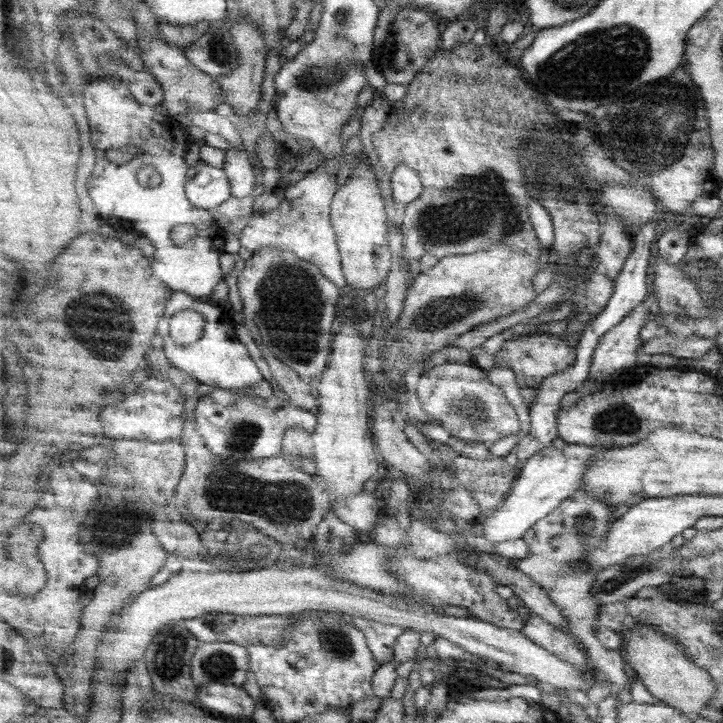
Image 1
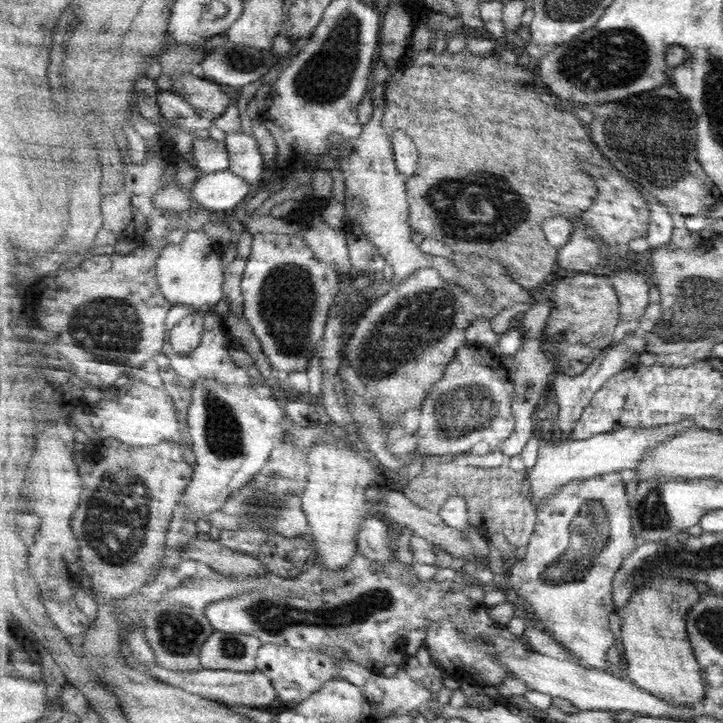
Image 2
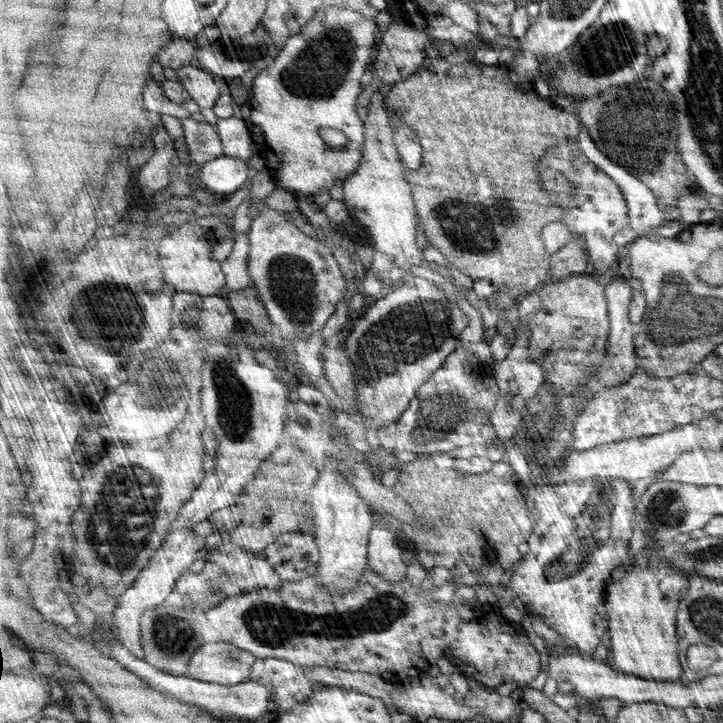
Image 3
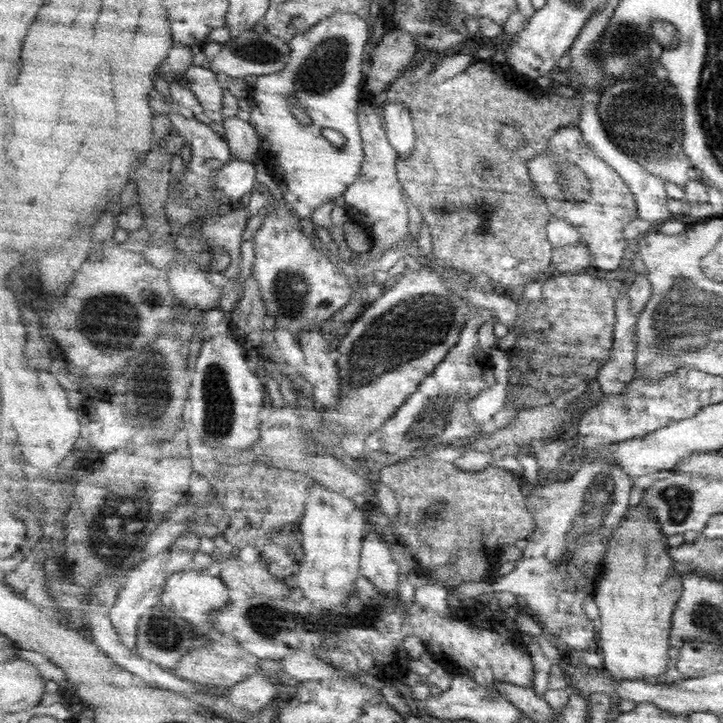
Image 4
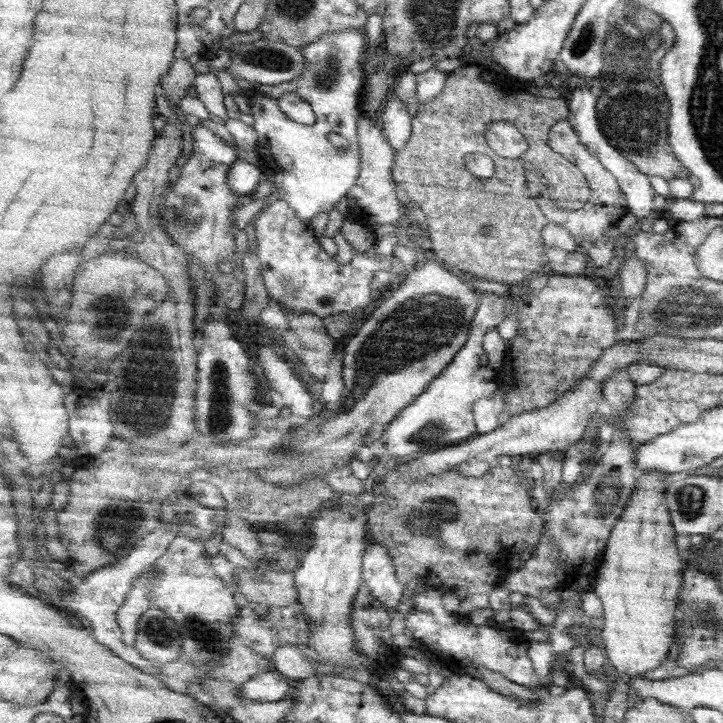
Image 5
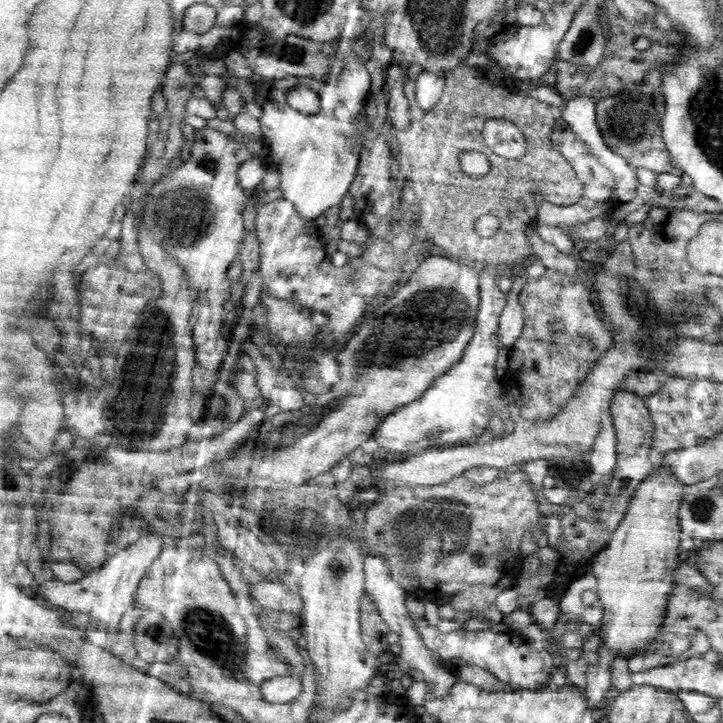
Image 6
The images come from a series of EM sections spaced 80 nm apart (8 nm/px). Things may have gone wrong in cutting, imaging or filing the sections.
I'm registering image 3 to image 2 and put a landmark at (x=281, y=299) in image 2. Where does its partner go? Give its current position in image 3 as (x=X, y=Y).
(x=286, y=286)

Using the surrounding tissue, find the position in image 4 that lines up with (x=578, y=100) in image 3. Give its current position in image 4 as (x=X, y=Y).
(x=586, y=94)

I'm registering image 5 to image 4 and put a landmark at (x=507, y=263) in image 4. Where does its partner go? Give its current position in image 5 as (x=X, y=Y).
(x=509, y=265)

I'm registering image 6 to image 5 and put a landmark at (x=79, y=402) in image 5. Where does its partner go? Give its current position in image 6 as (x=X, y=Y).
(x=80, y=401)

